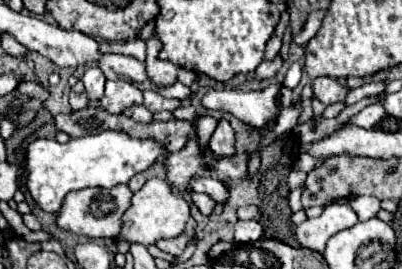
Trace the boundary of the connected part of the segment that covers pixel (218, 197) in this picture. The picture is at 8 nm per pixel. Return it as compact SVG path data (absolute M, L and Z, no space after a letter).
M213 178L195 180L195 184L191 184L191 188L195 192L203 192L203 194L211 196L215 202L221 202L221 204L225 204L229 200L229 190L225 188L225 184L219 180L213 180Z

